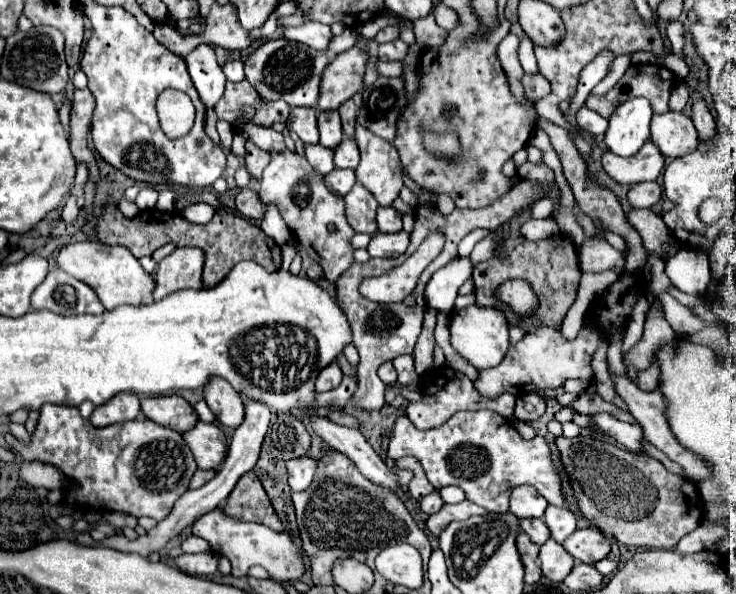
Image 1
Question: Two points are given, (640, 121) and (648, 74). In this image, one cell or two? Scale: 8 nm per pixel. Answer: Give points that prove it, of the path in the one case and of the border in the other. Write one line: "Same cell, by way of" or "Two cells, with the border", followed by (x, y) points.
Two cells, with the border (609, 120), (618, 105), (636, 97), (648, 99), (651, 103), (653, 114)

